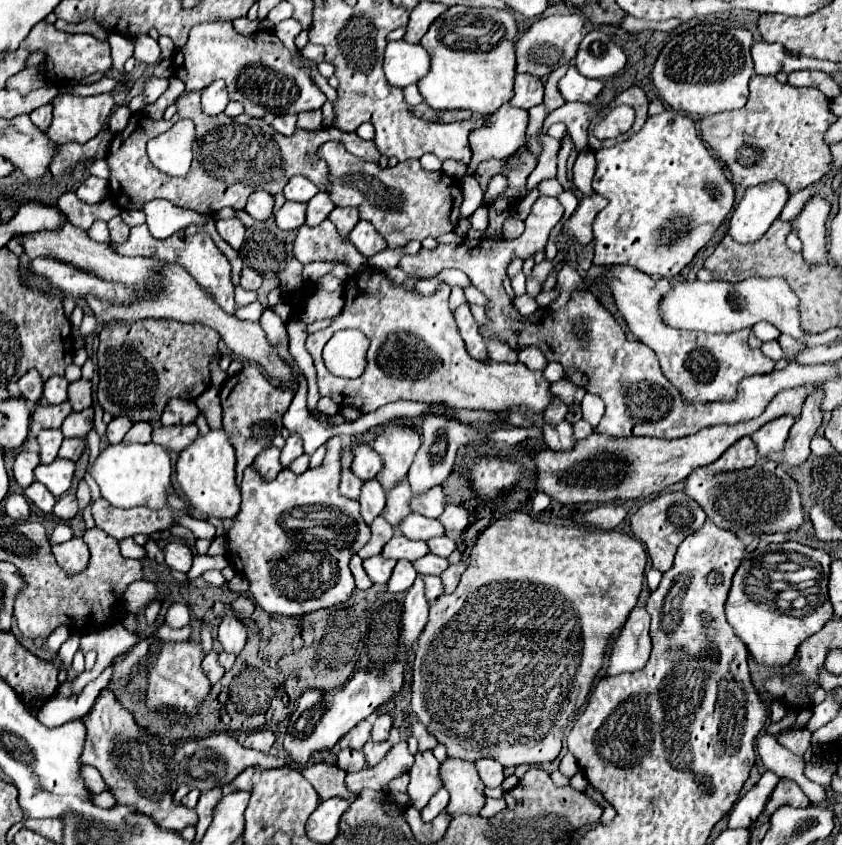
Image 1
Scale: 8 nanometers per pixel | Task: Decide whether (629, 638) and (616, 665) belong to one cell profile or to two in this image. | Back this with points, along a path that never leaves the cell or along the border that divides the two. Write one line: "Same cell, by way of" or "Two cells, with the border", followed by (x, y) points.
Same cell, by way of (625, 652)

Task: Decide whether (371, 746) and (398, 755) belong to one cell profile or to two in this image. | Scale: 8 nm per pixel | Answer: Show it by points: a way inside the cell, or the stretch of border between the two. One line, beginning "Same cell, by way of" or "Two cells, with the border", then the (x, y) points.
Two cells, with the border (369, 766), (373, 767), (374, 765), (380, 763), (380, 761), (384, 759), (384, 757), (387, 755), (387, 752), (393, 747), (393, 745)

